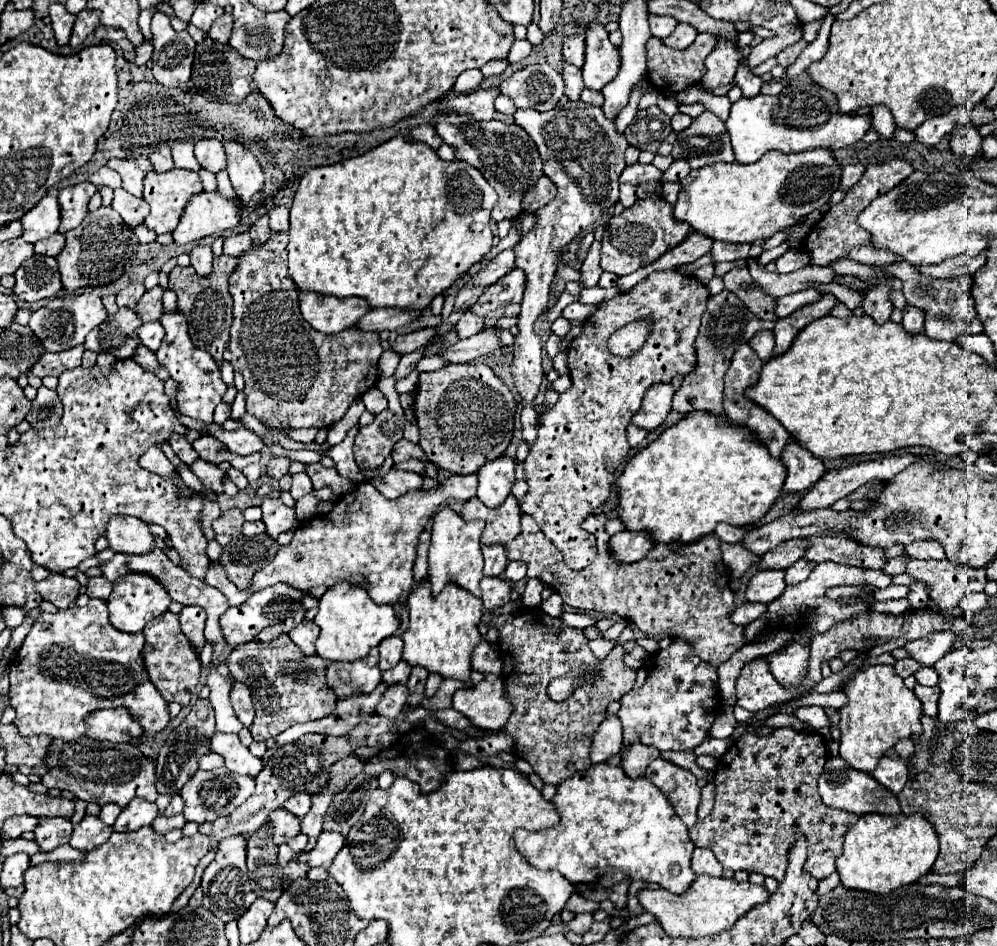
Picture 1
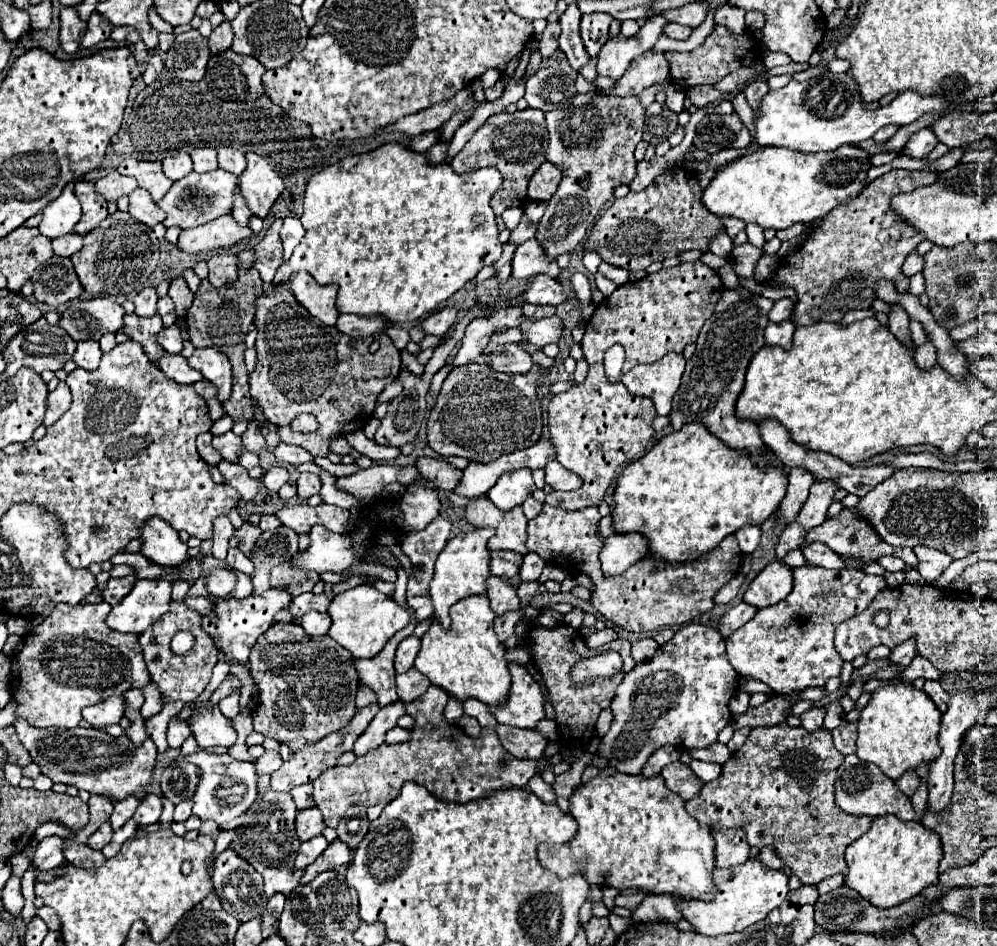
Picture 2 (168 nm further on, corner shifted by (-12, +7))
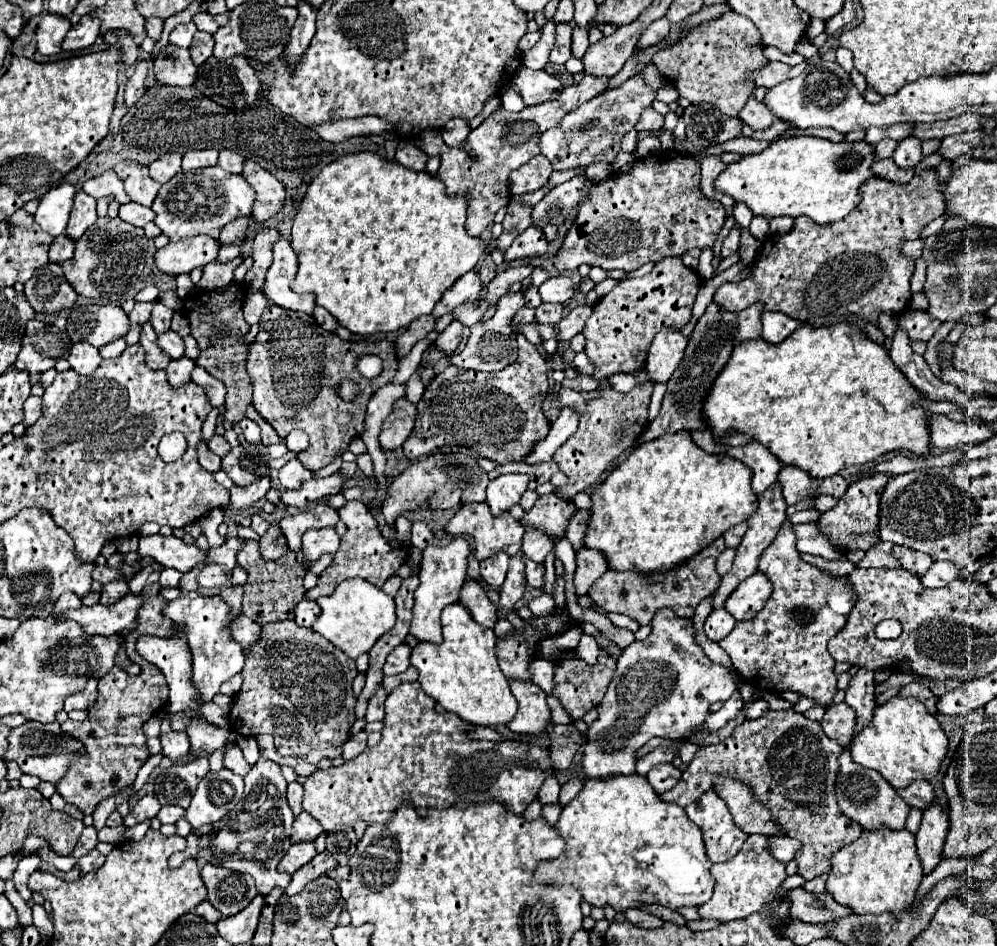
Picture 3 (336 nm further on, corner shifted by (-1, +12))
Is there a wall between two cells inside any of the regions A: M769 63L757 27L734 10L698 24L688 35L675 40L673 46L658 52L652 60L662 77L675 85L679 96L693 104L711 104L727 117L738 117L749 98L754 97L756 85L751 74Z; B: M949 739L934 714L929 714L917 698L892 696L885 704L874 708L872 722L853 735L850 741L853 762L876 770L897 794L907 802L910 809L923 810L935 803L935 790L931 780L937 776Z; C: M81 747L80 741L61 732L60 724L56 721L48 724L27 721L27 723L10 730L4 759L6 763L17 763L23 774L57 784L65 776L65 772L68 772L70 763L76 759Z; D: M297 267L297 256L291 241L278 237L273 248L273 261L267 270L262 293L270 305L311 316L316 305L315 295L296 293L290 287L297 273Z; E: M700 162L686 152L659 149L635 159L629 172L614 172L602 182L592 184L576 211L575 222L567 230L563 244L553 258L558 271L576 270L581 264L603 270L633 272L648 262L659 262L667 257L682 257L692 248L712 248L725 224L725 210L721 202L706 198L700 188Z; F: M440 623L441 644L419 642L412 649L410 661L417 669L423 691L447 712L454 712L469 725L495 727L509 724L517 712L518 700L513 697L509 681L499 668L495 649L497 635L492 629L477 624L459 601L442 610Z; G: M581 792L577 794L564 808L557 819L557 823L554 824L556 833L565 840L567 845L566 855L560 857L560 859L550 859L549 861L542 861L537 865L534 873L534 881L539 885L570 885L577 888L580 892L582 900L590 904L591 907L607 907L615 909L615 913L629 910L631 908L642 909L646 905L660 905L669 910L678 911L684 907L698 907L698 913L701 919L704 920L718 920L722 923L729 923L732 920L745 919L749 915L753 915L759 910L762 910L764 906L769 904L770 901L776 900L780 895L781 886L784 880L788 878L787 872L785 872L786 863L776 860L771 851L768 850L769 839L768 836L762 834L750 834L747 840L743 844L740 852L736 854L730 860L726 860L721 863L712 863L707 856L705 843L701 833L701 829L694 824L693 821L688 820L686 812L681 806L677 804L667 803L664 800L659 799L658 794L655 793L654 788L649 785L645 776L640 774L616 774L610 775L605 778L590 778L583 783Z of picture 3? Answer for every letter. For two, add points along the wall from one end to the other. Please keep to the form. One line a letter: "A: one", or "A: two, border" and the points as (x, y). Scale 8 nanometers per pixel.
A: one
B: two, border (929, 782), (924, 779), (915, 779), (905, 787), (896, 789)
C: one
D: one
E: one
F: one
G: two, border (712, 863), (711, 874), (715, 883), (711, 897), (697, 906)

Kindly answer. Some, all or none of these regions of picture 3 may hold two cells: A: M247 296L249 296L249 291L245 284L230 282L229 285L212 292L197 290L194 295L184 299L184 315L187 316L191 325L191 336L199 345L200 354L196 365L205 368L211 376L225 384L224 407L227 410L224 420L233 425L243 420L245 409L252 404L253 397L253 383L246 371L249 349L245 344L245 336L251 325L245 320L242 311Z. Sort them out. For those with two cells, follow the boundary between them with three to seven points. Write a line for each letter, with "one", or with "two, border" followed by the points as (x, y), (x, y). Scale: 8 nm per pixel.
A: one

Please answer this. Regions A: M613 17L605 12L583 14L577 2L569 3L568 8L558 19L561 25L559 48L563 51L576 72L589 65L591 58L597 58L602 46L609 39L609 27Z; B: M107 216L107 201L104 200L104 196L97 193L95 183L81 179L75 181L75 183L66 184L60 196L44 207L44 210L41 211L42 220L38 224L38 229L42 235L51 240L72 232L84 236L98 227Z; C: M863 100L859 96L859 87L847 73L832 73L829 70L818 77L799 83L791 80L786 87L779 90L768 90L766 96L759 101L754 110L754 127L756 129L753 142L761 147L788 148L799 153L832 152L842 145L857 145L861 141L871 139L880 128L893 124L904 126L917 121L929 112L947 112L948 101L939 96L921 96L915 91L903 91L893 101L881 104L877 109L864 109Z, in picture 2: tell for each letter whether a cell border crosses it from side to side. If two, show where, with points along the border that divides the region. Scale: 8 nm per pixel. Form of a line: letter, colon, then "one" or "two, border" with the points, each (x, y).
A: two, border (583, 14), (579, 21), (579, 36), (585, 51), (591, 57)
B: two, border (75, 183), (73, 185), (73, 192), (80, 203), (80, 218), (74, 226), (75, 231)
C: one

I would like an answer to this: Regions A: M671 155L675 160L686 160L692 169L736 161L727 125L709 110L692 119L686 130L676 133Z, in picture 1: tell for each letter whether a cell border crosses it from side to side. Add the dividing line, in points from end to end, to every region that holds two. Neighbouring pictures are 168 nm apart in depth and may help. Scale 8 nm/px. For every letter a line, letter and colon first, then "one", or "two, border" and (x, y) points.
A: one

